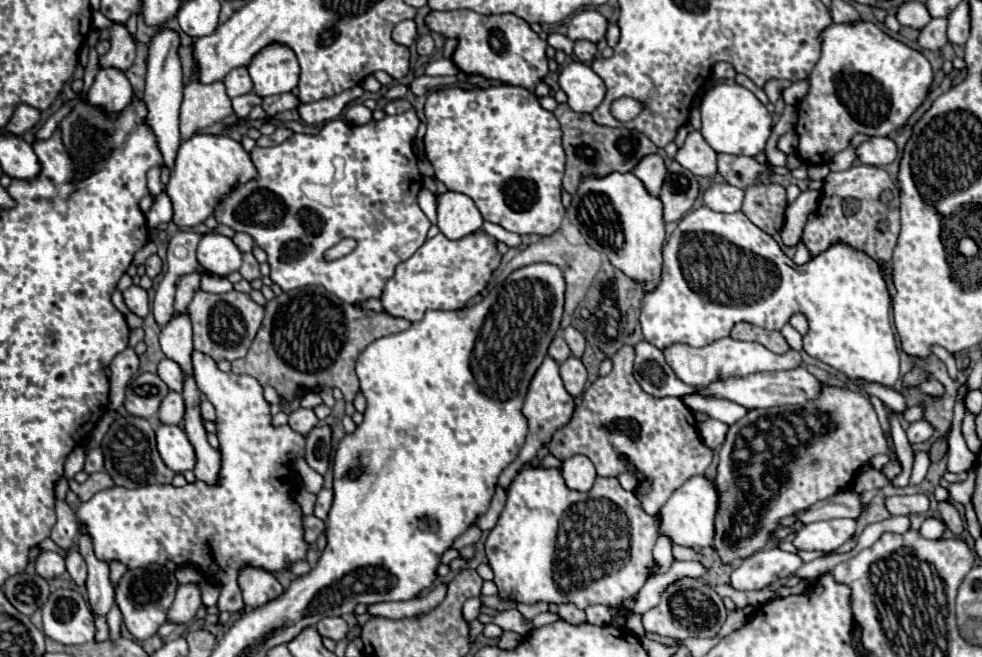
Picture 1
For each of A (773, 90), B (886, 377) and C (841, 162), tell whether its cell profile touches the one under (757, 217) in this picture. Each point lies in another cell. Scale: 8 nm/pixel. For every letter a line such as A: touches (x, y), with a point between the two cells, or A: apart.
A: apart
B: touches (755, 225)
C: apart

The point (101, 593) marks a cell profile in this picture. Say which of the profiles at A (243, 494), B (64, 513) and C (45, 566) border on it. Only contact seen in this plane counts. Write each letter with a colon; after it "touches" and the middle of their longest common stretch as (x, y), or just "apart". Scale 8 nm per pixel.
A: touches (93, 547)
B: touches (77, 537)
C: apart

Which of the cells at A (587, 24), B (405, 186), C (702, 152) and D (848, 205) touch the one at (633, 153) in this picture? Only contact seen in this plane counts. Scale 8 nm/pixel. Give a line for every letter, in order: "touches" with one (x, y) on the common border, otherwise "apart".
A: apart
B: apart
C: apart
D: apart

